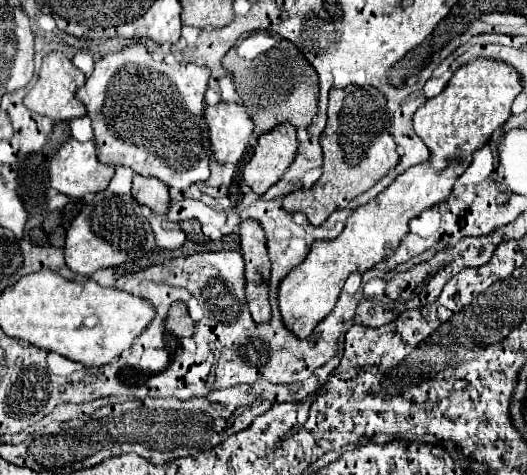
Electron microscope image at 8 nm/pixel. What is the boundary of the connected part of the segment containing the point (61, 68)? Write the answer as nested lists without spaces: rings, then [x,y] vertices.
[[[49,52],[43,56],[39,78],[29,88],[23,102],[29,110],[49,116],[51,120],[73,120],[73,118],[85,116],[85,106],[75,98],[75,92],[83,82],[85,82],[85,74],[79,68],[75,68],[63,52]]]

